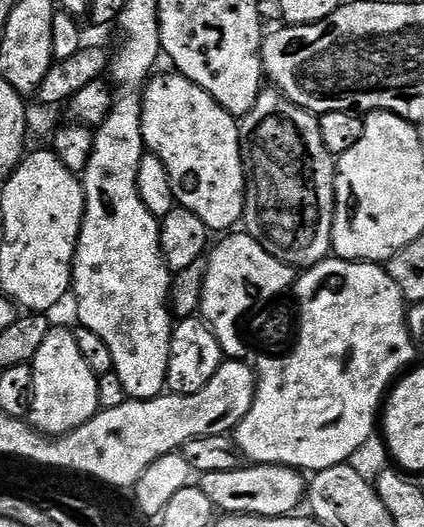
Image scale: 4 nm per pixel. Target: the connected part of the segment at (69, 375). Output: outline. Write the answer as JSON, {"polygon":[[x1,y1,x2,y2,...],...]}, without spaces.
{"polygon":[[59,327,51,328,45,335,45,343,41,343,30,366,33,375,33,383,31,384,33,396,29,401,29,413,36,422,53,416,55,409,71,409,74,405,98,406,99,377,81,351,72,330,59,329]]}

